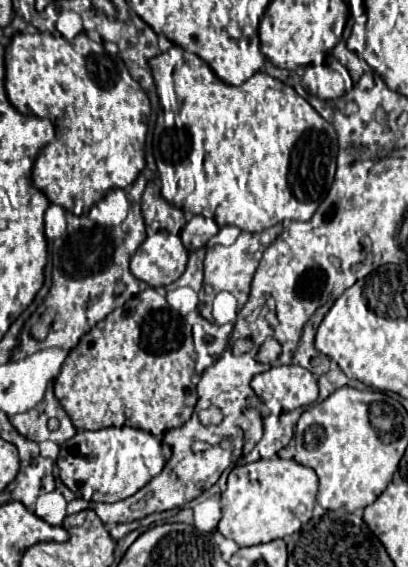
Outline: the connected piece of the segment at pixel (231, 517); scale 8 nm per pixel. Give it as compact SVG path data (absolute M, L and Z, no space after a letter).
M275 458L235 466L229 472L227 490L221 494L222 518L217 530L239 546L255 546L285 538L301 528L303 518L311 518L317 492L317 474L295 460Z

